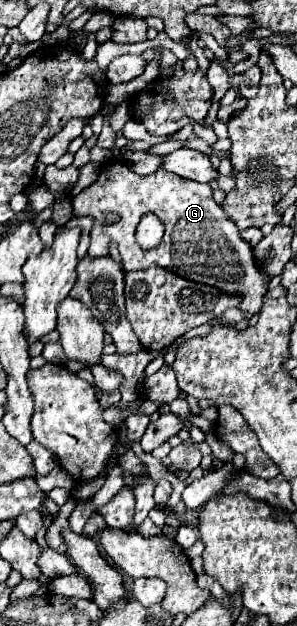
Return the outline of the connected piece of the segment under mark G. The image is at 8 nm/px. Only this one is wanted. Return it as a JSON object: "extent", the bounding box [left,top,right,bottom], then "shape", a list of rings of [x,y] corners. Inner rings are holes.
{"extent":[72,162,270,320],"shape":[[[110,162],[102,168],[98,180],[92,186],[72,198],[72,206],[74,216],[90,214],[96,218],[92,228],[92,244],[88,250],[90,256],[98,258],[108,254],[108,242],[114,240],[118,244],[126,272],[142,270],[156,262],[182,278],[214,286],[224,294],[242,294],[238,308],[246,320],[260,314],[270,278],[266,278],[266,274],[254,266],[252,246],[242,240],[236,224],[226,218],[226,212],[214,202],[210,184],[184,180],[162,168],[152,176],[138,176],[124,164]],[[108,212],[120,214],[120,222],[104,224],[104,216]],[[144,212],[154,212],[164,224],[164,238],[152,250],[142,250],[134,238],[136,226]]]}

